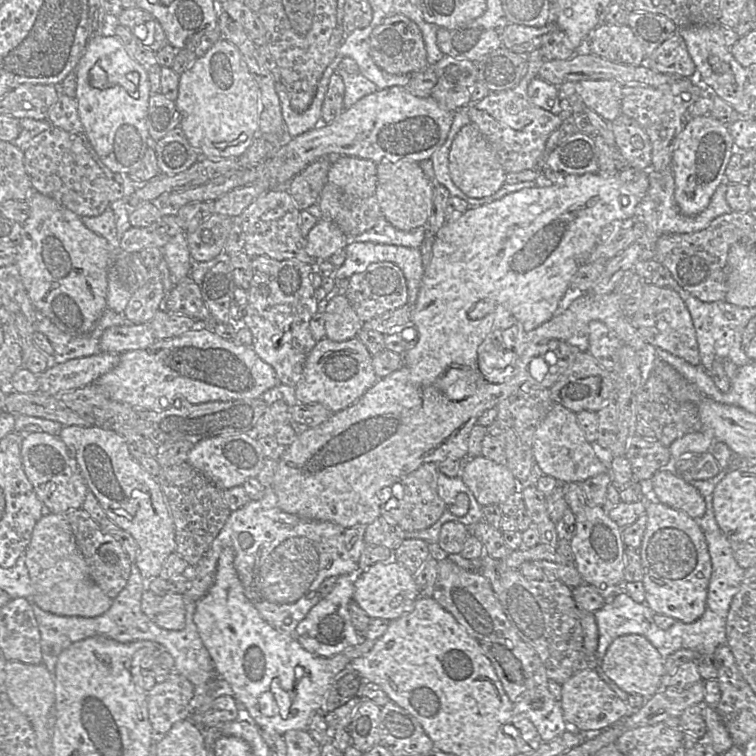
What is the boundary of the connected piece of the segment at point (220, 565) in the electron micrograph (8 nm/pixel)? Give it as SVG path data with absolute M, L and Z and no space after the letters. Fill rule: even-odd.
M226 547L223 549L218 559L215 581L211 586L211 588L208 590L208 592L205 594L205 596L203 596L196 603L193 620L197 627L198 634L214 663L216 676L218 676L219 678L223 679L225 682L228 683L228 685L232 690L232 696L234 696L234 698L236 699L239 705L241 705L247 710L254 724L256 724L263 731L275 732L281 736L283 736L283 734L289 730L308 730L310 718L314 713L319 712L319 709L328 693L329 686L332 680L335 678L335 676L340 671L342 671L348 664L350 664L350 662L353 659L367 654L373 648L376 640L364 639L361 643L357 644L356 646L348 647L344 649L342 652L340 652L339 654L336 654L332 657L321 657L319 655L314 655L310 653L305 648L303 648L296 639L276 630L260 616L257 609L253 606L253 604L249 601L249 599L246 597L244 593L243 586L240 582L240 579L234 567L234 557L235 554L232 548ZM297 666L301 666L305 670L305 676L300 679L296 679L295 676L296 673L295 668Z

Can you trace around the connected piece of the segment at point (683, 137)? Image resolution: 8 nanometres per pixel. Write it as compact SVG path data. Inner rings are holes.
M711 114L689 118L678 136L672 156L674 198L682 214L695 216L707 208L717 187L725 181L725 169L734 152L727 126Z

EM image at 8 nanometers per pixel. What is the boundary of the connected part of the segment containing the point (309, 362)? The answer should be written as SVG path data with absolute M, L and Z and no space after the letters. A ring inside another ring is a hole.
M357 337L342 342L323 338L307 357L302 376L295 386L296 399L302 404L321 404L333 413L347 408L378 380L372 357Z

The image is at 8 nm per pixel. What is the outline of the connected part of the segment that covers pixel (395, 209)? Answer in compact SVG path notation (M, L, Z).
M382 160L377 164L375 196L383 217L399 230L410 231L427 224L432 211L433 189L434 183L427 179L417 162Z

